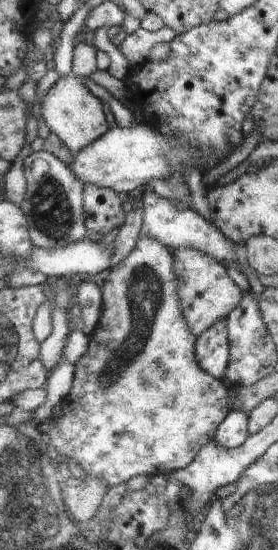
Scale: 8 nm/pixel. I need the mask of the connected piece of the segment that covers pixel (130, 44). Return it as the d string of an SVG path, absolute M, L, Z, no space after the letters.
M165 25L157 32L149 32L139 27L132 34L127 35L122 44L118 46L131 69L139 68L150 61L149 54L155 44L159 42L171 42L177 36L175 30Z

